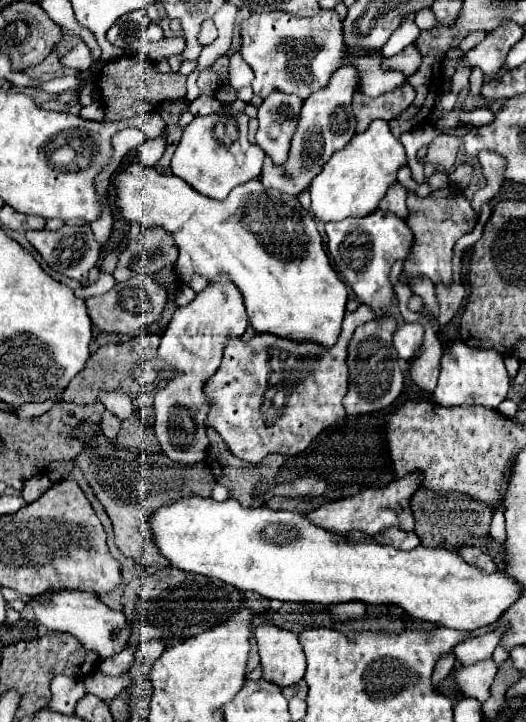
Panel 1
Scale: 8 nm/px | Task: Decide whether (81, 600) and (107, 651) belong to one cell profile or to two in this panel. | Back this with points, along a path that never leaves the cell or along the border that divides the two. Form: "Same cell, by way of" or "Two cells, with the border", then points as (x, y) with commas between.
Same cell, by way of (85, 620)

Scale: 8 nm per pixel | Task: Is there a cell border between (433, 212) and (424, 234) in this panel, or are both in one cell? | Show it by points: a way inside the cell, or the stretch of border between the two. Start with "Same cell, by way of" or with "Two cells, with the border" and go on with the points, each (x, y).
Same cell, by way of (427, 223)

